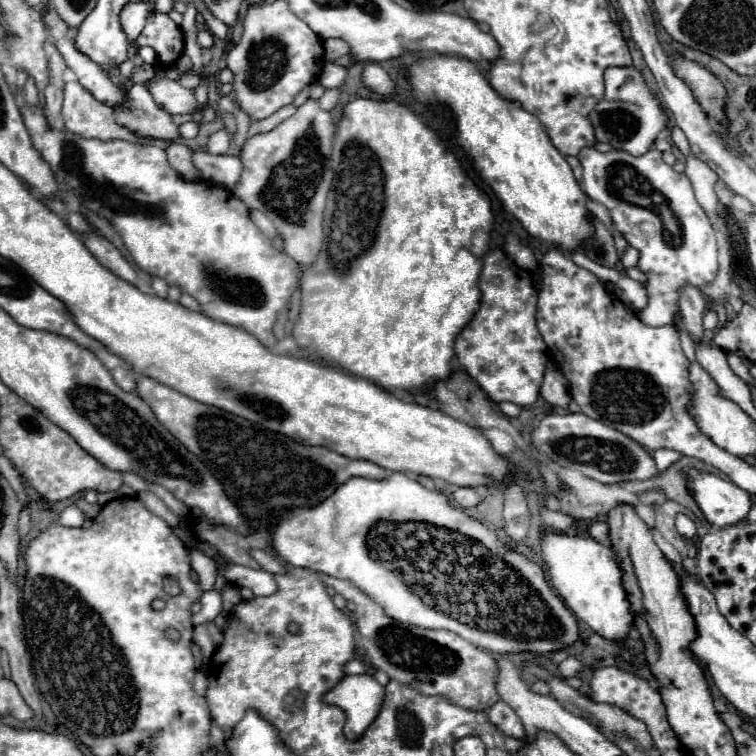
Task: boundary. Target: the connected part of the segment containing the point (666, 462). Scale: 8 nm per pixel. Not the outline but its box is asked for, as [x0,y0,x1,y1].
[653,448,681,472]

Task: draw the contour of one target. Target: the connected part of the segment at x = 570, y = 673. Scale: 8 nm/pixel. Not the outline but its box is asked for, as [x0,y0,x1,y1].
[559,656,581,678]

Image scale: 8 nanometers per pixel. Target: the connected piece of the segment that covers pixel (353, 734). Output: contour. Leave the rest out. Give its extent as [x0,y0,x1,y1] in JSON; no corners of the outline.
[327,674,385,740]

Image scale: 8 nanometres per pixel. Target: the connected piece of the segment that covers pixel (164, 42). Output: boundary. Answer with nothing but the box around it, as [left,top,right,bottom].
[137,12,183,66]

